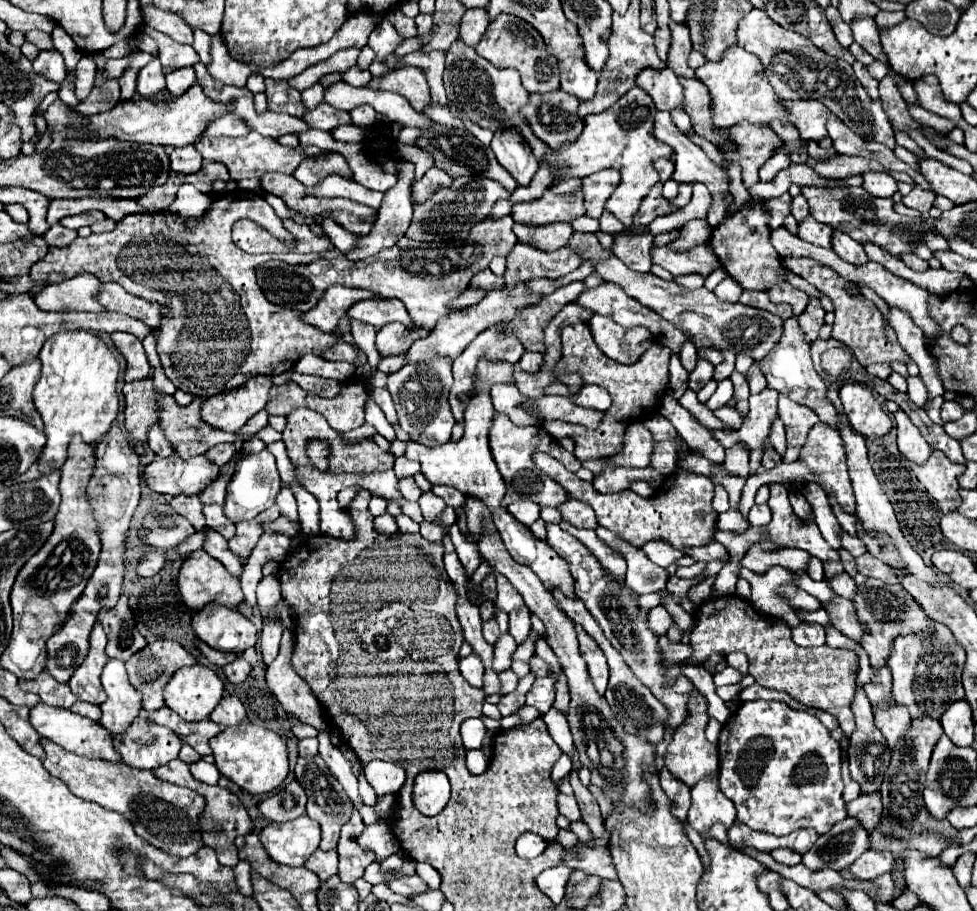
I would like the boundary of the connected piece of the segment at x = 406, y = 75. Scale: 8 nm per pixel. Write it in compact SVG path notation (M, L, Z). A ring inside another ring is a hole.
M405 66L393 74L387 74L383 78L373 78L369 82L369 88L373 90L393 90L407 98L407 102L415 110L423 110L429 104L429 86L425 80L425 74L419 68Z

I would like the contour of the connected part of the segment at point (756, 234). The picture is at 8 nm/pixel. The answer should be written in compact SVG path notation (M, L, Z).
M755 204L749 208L743 208L735 212L733 216L727 216L713 232L709 246L717 254L721 266L727 270L727 274L739 282L745 290L769 290L771 286L785 280L785 268L781 264L781 258L777 250L769 242L771 228L769 228L769 212L763 210L763 206Z

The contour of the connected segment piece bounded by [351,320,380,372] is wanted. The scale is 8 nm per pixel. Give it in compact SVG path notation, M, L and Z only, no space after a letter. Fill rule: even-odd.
M351 320L351 334L353 334L357 346L366 354L371 370L375 372L380 358L375 346L377 330L365 322Z

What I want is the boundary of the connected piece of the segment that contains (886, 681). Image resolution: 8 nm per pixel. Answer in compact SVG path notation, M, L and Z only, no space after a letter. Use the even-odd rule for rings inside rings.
M871 668L871 682L867 682L865 692L871 700L873 706L877 708L887 708L889 704L883 702L883 698L891 696L891 672L889 668Z

